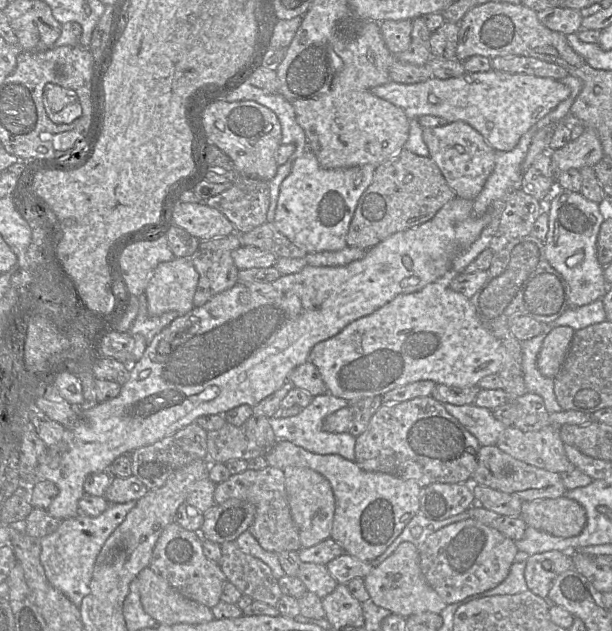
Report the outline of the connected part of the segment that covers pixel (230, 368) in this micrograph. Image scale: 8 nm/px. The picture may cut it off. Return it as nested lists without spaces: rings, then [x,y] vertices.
[[[455,197],[445,204],[430,221],[419,226],[393,234],[386,240],[367,250],[366,255],[345,266],[306,266],[297,273],[281,275],[272,282],[237,282],[232,288],[217,294],[201,307],[194,307],[185,315],[179,315],[160,333],[158,333],[147,345],[142,358],[130,364],[129,379],[122,385],[119,395],[111,400],[97,404],[88,409],[78,408],[78,420],[71,427],[66,427],[63,439],[47,453],[37,468],[37,479],[49,480],[56,484],[59,489],[58,495],[53,499],[47,512],[63,521],[78,515],[79,500],[84,495],[84,482],[87,476],[93,473],[108,471],[112,462],[123,454],[129,454],[133,450],[151,445],[165,437],[168,437],[187,425],[196,422],[203,415],[224,414],[230,409],[247,404],[251,407],[261,400],[280,389],[289,380],[291,371],[298,365],[308,361],[309,353],[318,342],[329,339],[338,334],[352,321],[371,314],[400,294],[409,294],[421,290],[430,283],[443,281],[451,274],[454,259],[458,254],[470,247],[480,236],[483,229],[489,224],[490,216],[476,216],[473,211],[474,200]]]

